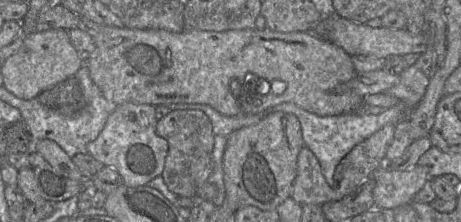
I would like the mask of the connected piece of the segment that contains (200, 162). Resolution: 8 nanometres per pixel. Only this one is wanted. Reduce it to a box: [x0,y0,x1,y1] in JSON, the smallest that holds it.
[156,110,214,197]

